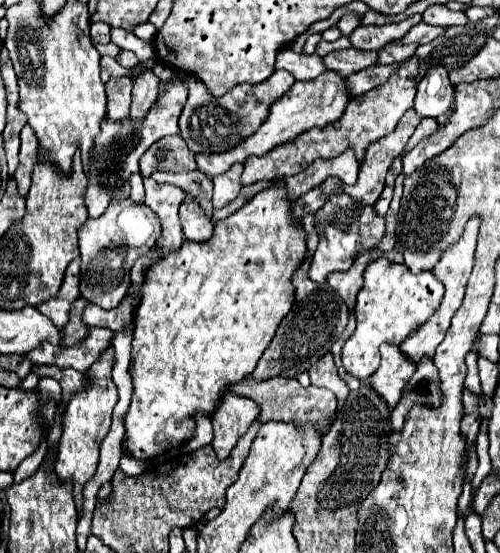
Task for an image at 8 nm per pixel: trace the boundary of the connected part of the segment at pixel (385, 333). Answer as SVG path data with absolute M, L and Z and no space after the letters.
M377 258L375 262L371 262L365 268L363 280L365 284L357 294L357 306L355 306L357 330L345 342L341 354L345 370L359 380L367 380L373 374L373 370L377 370L381 360L379 346L383 342L397 346L405 342L413 332L419 330L421 324L425 324L433 316L433 312L441 302L441 294L445 292L441 282L433 278L431 270L411 274L405 264L393 264L387 258Z

